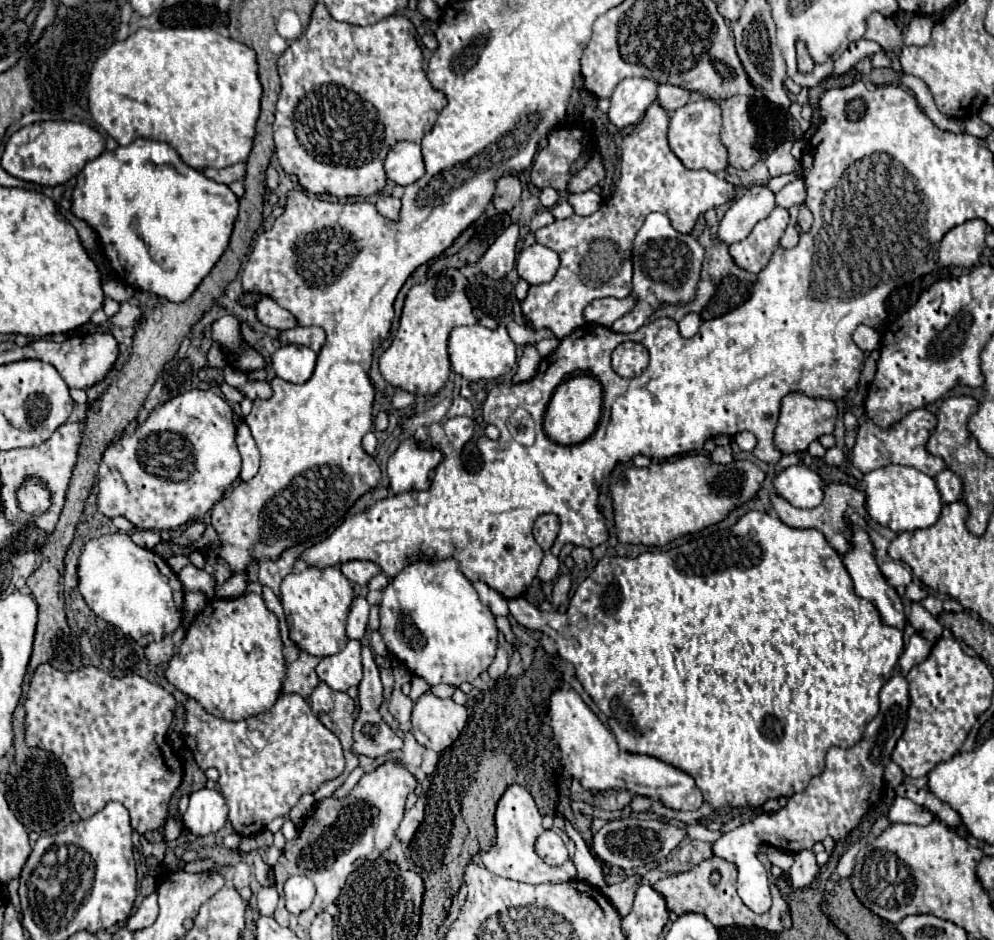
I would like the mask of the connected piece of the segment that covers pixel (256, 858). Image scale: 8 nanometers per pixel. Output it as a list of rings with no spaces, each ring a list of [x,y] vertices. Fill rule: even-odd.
[[[252,850],[250,856],[252,856],[252,864],[254,864],[254,874],[256,874],[256,880],[260,882],[260,886],[272,884],[272,872],[270,872],[270,868],[264,864],[264,860],[260,858],[258,850]]]

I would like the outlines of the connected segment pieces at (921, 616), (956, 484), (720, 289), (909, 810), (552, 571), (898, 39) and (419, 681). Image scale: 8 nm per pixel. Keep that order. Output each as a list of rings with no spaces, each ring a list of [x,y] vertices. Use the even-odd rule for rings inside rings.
[[[912,602],[908,620],[910,620],[910,624],[912,624],[926,640],[930,640],[930,642],[936,642],[936,640],[942,636],[942,632],[944,632],[942,624],[940,624],[920,602]]]
[[[942,470],[940,474],[934,476],[934,480],[936,480],[936,488],[938,488],[938,492],[940,492],[942,504],[950,504],[950,502],[960,500],[962,482],[960,482],[960,478],[958,478],[954,472]]]
[[[708,228],[698,240],[706,248],[704,272],[708,278],[712,278],[712,282],[716,282],[716,292],[700,314],[702,320],[708,320],[722,316],[740,306],[742,302],[746,302],[750,296],[750,286],[756,280],[756,274],[738,268],[728,254],[728,246],[722,244],[722,240],[710,236]]]
[[[894,798],[892,806],[888,810],[888,820],[890,822],[902,822],[902,824],[926,826],[934,820],[934,814],[928,808],[918,806],[908,798]]]
[[[546,544],[546,546],[542,546],[542,548],[546,550],[546,556],[544,556],[544,560],[542,560],[540,568],[538,568],[538,578],[540,578],[542,582],[550,582],[550,580],[554,580],[554,578],[558,576],[560,560],[550,552],[550,544]]]
[[[880,12],[870,14],[870,20],[866,22],[866,40],[874,40],[886,50],[902,50],[902,30],[898,28],[896,20],[882,16]]]
[[[417,676],[412,677],[409,697],[413,702],[416,702],[428,690],[430,690],[430,686],[422,678]]]

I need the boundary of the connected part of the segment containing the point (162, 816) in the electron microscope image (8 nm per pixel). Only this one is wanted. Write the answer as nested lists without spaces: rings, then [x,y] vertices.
[[[40,664],[34,670],[30,692],[24,704],[26,744],[46,748],[54,752],[60,762],[64,762],[72,780],[72,804],[80,818],[90,818],[106,802],[114,800],[126,806],[126,810],[130,812],[132,828],[144,834],[164,824],[164,820],[168,818],[170,796],[180,786],[184,774],[182,764],[166,742],[166,730],[172,722],[174,708],[176,700],[170,692],[134,674],[112,678],[92,666],[84,666],[82,670],[64,674],[50,664]]]

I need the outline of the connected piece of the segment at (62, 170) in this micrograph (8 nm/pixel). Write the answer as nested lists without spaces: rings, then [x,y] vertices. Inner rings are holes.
[[[36,122],[20,128],[6,142],[2,168],[20,180],[38,186],[60,186],[76,176],[86,162],[104,152],[104,138],[98,130],[80,122]]]

